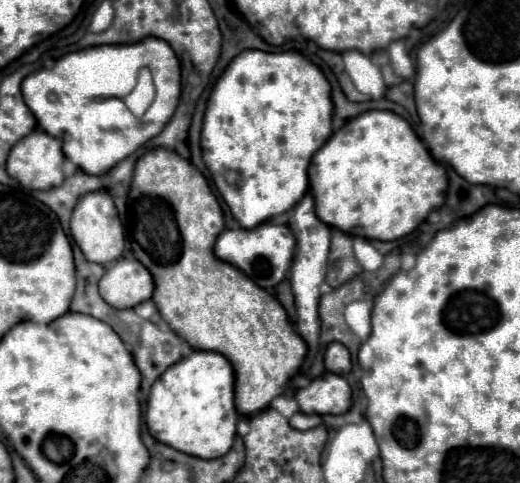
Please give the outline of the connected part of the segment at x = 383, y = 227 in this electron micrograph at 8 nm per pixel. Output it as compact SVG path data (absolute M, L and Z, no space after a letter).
M367 111L335 131L313 155L309 183L317 217L321 217L321 221L343 233L369 241L395 241L413 233L433 209L443 205L447 189L445 169L429 155L411 125L391 111Z

